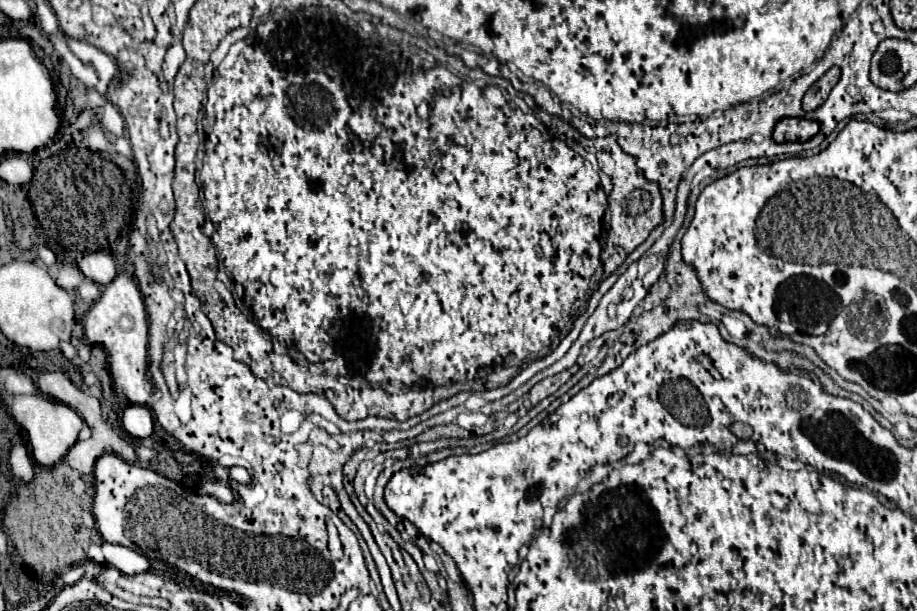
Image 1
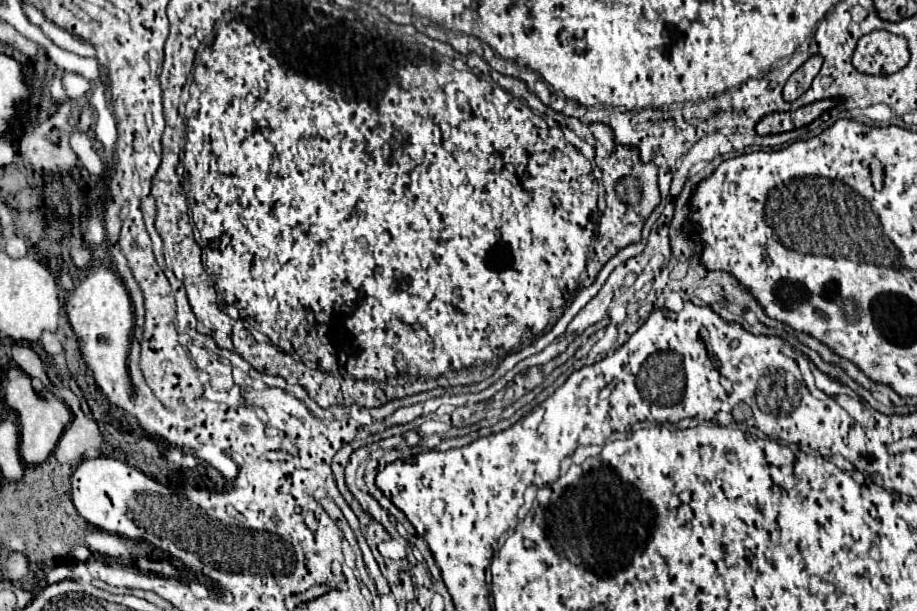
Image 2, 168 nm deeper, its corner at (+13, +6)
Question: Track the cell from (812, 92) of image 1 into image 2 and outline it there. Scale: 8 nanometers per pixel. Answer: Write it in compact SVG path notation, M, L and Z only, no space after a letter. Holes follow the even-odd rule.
M813 55L807 63L803 63L803 65L789 77L789 81L785 83L785 87L783 87L783 99L785 99L787 103L797 101L797 99L811 87L811 83L813 83L813 79L817 77L821 65L823 65L823 57L821 57L821 55Z

